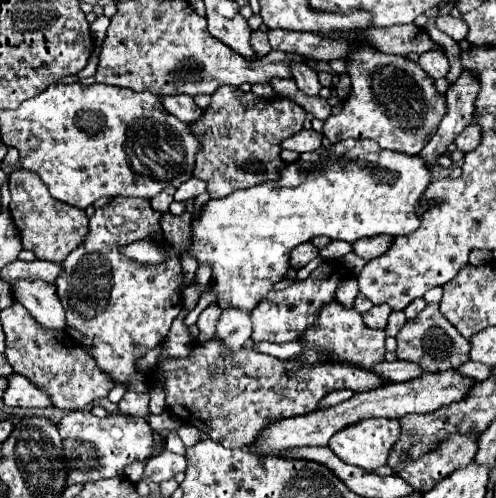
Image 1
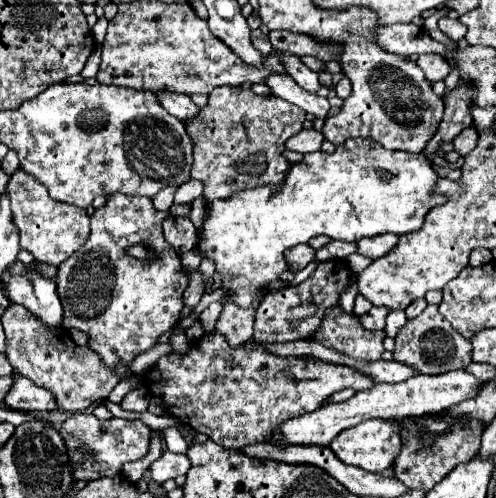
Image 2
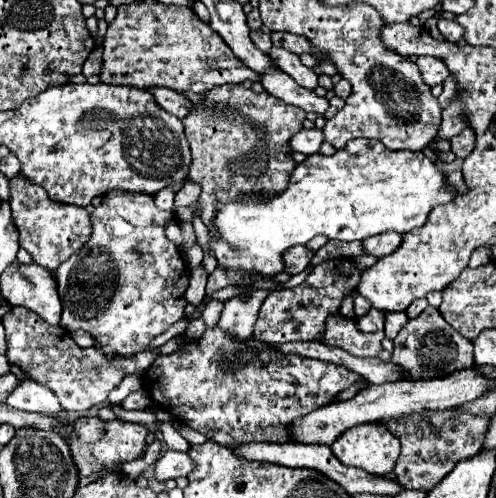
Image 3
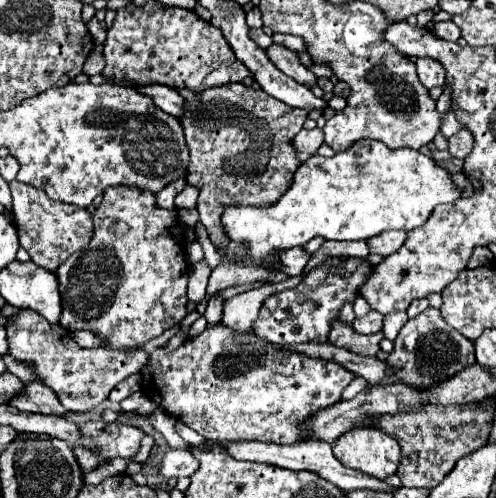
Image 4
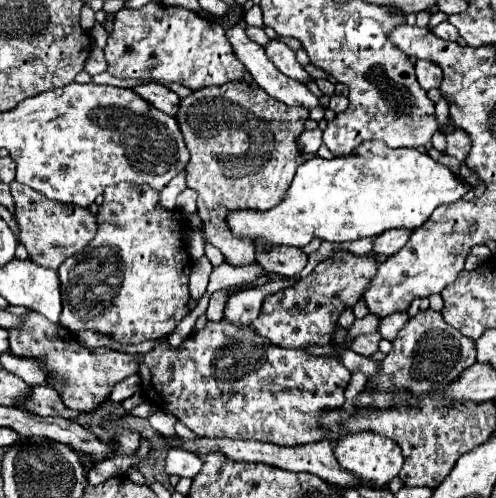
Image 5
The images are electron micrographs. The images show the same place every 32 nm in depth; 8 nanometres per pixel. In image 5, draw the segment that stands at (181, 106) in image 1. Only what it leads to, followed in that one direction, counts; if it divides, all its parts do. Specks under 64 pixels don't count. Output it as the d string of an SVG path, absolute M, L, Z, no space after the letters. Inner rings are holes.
M146 82L146 84L138 84L132 88L140 98L144 98L150 106L174 116L176 114L176 104L180 104L180 98L170 92L168 88L154 84L154 82Z

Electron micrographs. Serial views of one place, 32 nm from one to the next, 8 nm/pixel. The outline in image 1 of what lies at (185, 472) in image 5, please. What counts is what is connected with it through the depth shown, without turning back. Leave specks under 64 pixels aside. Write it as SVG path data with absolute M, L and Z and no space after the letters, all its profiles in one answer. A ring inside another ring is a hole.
M162 450L156 458L150 458L148 464L146 464L146 478L150 478L152 482L164 482L164 480L170 480L174 478L178 472L186 472L188 468L188 460L186 456L178 456L178 454L172 454L168 450Z

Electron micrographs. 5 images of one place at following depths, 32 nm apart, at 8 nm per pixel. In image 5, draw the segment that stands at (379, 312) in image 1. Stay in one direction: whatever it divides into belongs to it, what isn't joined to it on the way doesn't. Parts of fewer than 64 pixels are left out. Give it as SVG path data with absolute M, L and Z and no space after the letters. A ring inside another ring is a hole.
M368 314L368 316L362 318L362 320L354 320L352 328L348 330L348 339L342 347L350 347L354 338L360 336L360 334L370 334L370 332L378 330L378 322L380 322L380 318L378 318L378 316L372 316L372 314Z

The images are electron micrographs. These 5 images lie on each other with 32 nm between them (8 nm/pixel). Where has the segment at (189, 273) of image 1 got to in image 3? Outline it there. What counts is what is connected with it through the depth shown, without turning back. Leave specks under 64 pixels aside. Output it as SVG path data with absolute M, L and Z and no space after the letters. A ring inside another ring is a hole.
M198 244L190 246L186 252L184 252L184 258L186 258L186 264L188 266L198 266L202 262L202 248Z

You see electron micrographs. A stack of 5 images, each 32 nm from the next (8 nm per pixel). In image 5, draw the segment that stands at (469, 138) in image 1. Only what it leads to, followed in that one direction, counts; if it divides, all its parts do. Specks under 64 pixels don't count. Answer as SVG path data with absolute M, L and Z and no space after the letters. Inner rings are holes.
M454 130L452 134L446 136L446 154L448 156L454 156L456 160L462 162L468 154L468 148L470 148L470 140L468 140L468 136L464 136L464 132Z

